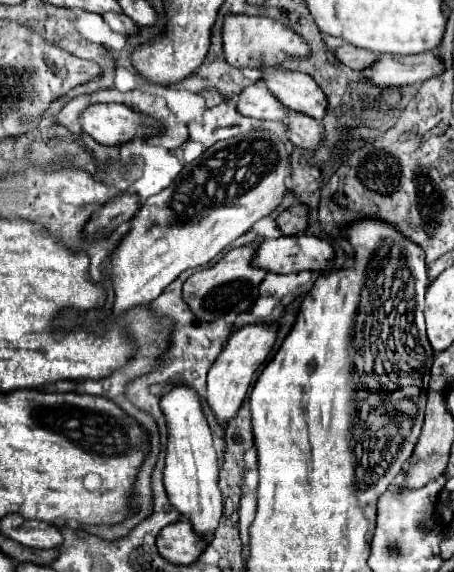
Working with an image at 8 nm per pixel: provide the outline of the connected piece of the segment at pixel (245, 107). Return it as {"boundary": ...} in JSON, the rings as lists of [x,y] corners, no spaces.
{"boundary":[[[256,83],[246,87],[238,97],[238,111],[242,115],[254,117],[254,119],[270,119],[270,121],[284,121],[288,117],[286,105],[282,105],[274,93],[264,89],[264,85]]]}

